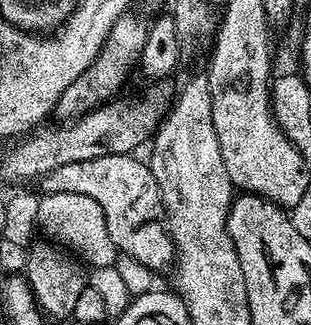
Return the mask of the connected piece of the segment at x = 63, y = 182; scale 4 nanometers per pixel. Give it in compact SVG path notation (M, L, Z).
M108 153L99 159L83 159L79 163L63 163L63 167L55 167L53 171L47 171L47 175L39 178L40 192L42 194L55 192L79 192L90 196L99 203L106 216L107 231L118 254L130 257L138 261L145 269L161 269L168 266L174 260L173 241L169 237L169 230L163 220L161 196L159 187L155 183L155 175L149 170L144 160L136 161L136 156L127 153Z

